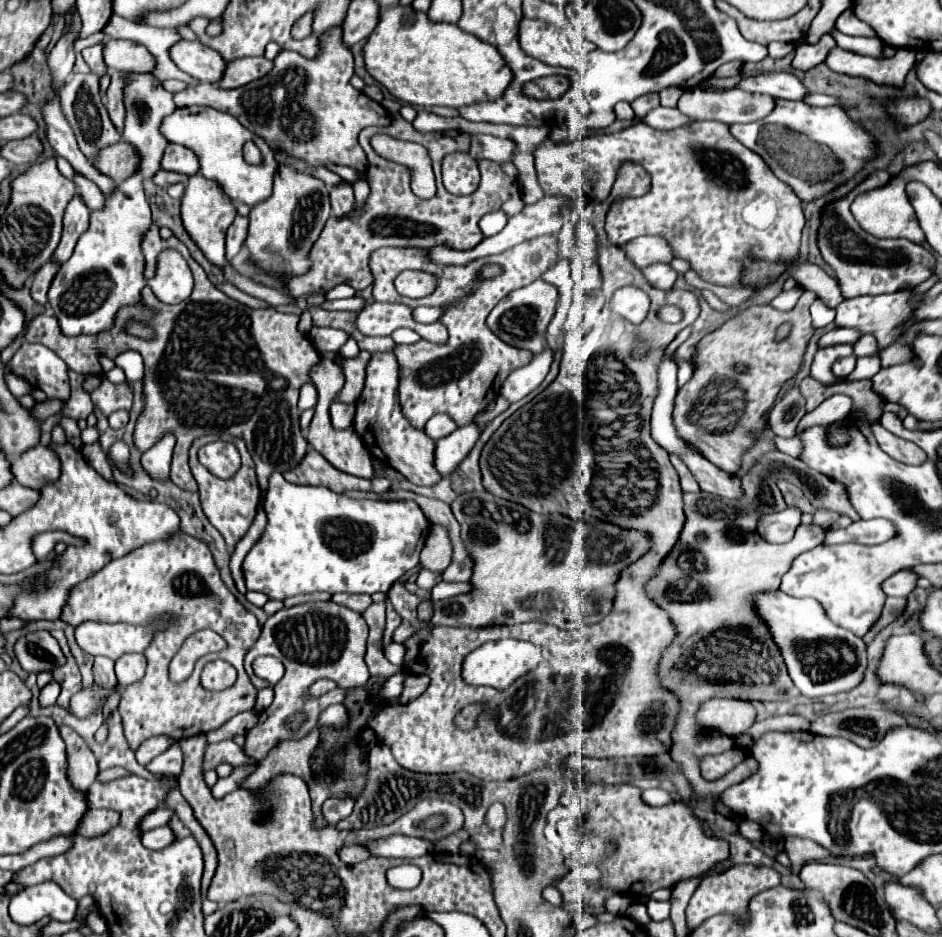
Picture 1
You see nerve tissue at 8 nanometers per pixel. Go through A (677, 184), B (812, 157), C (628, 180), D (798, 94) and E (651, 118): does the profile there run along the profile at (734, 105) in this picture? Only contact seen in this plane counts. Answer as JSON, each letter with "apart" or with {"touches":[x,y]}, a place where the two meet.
{"A":{"touches":[711,119]},"B":{"touches":[755,120]},"C":"apart","D":{"touches":[755,92]},"E":{"touches":[683,114]}}

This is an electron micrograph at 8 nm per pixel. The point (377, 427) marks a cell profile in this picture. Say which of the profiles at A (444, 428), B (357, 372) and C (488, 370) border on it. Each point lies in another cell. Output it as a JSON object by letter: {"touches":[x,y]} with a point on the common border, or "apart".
{"A":{"touches":[428,435]},"B":{"touches":[364,380]},"C":{"touches":[399,398]}}

